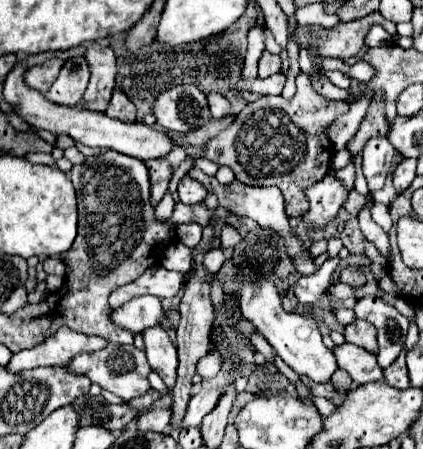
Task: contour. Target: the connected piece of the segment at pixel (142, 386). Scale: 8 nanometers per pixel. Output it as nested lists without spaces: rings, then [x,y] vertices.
[[[110,342],[102,352],[78,354],[72,362],[68,362],[68,368],[72,372],[76,372],[76,374],[88,376],[94,384],[98,384],[100,388],[106,388],[112,394],[120,396],[124,402],[128,402],[132,398],[138,398],[138,396],[142,396],[142,394],[146,394],[150,390],[150,382],[148,382],[150,366],[148,366],[146,354],[142,350],[138,350],[136,346],[122,348],[122,344]]]

